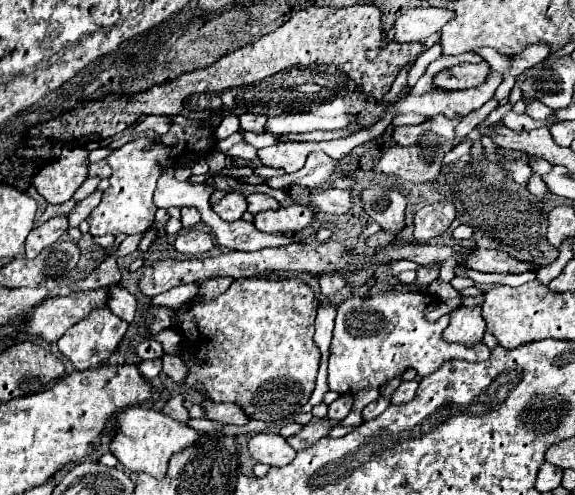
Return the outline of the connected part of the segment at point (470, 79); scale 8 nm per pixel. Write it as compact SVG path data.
M479 62L479 64L457 64L451 68L441 70L435 76L435 86L447 88L447 90L465 90L465 88L475 88L487 82L491 72L489 62Z

